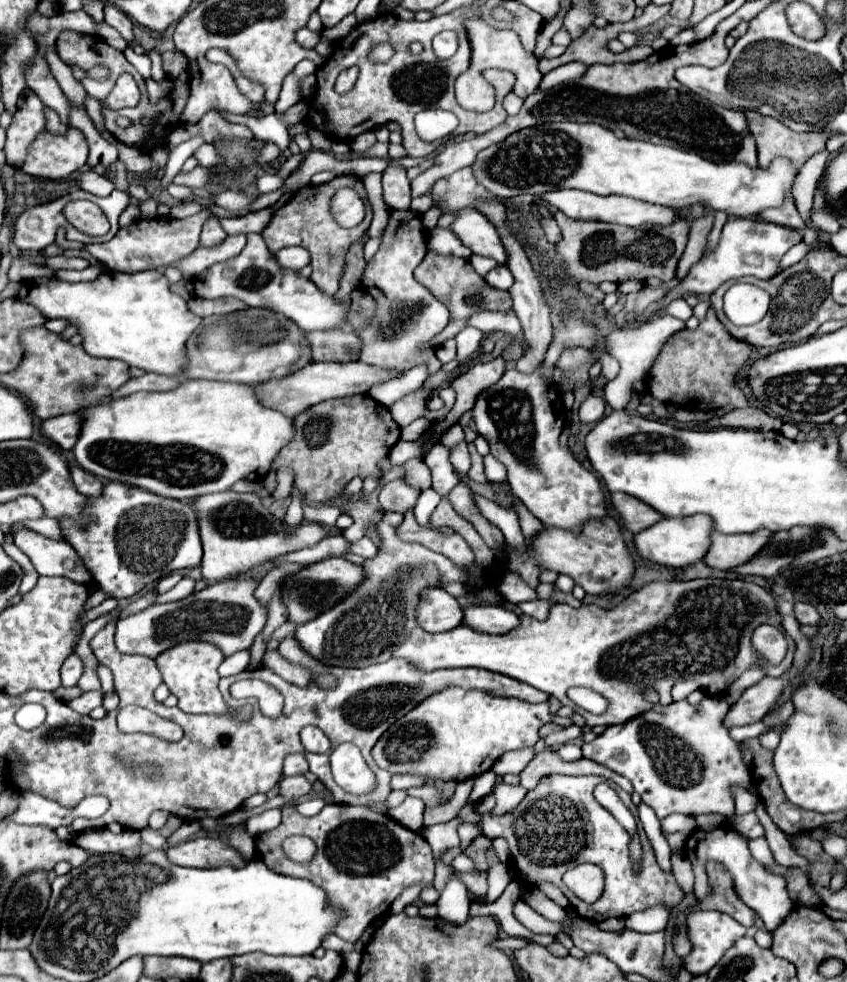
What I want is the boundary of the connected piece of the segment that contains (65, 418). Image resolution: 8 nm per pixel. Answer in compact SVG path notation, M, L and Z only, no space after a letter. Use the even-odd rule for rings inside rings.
M77 413L57 415L57 417L41 421L41 435L49 439L55 447L69 451L77 441L79 425L81 425L81 419L77 417Z

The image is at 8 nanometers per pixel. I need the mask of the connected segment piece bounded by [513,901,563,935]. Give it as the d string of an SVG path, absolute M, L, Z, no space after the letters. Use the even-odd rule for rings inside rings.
M517 901L517 903L515 903L513 913L515 913L515 917L517 917L527 929L531 929L531 931L535 931L535 933L551 933L551 935L557 935L557 933L563 931L561 925L543 919L539 913L535 913L535 911L533 911L527 903L523 903L523 901Z

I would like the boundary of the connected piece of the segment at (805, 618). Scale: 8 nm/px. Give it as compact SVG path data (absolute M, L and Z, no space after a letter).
M801 607L795 609L795 619L799 623L807 623L807 625L819 625L821 623L821 615L817 611L803 611Z

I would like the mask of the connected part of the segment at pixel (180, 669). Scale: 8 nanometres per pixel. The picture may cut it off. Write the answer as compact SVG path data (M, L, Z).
M181 643L181 645L173 645L171 649L165 649L165 653L161 653L155 661L157 667L163 675L163 683L169 687L169 691L179 699L177 707L185 713L213 713L213 715L227 715L231 713L235 721L249 721L251 717L251 709L229 709L219 693L219 673L217 667L221 665L221 661L225 659L225 655L209 643Z

